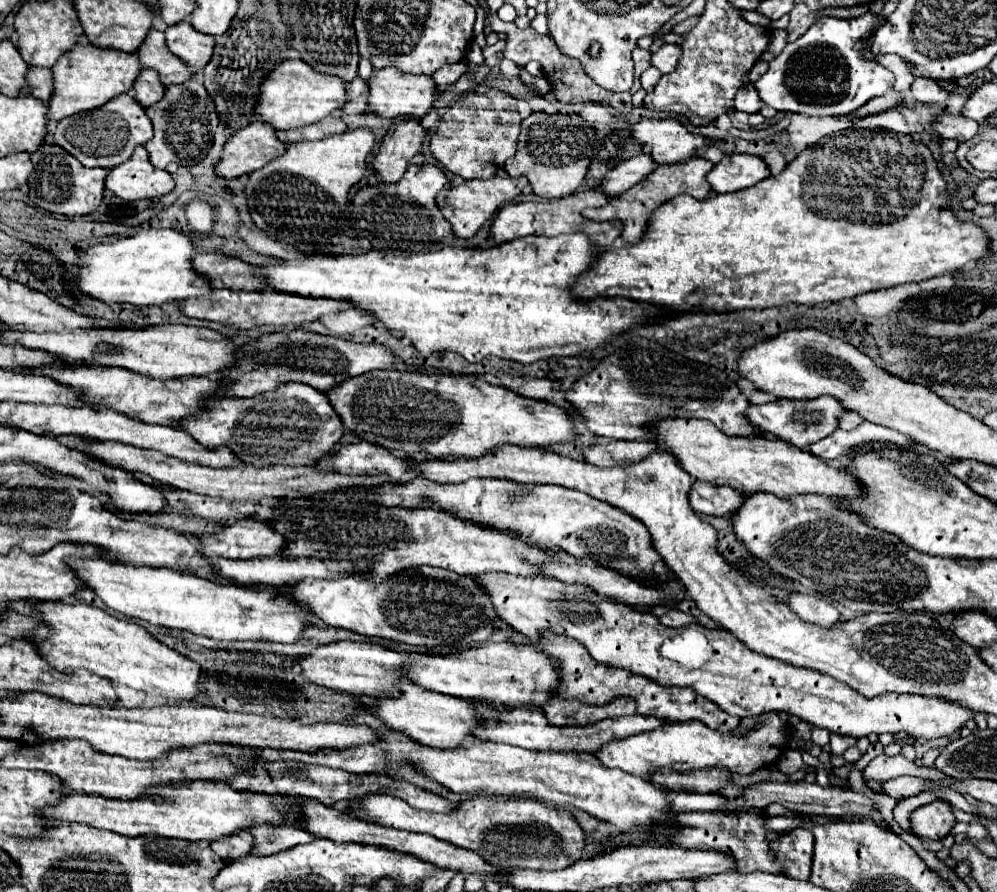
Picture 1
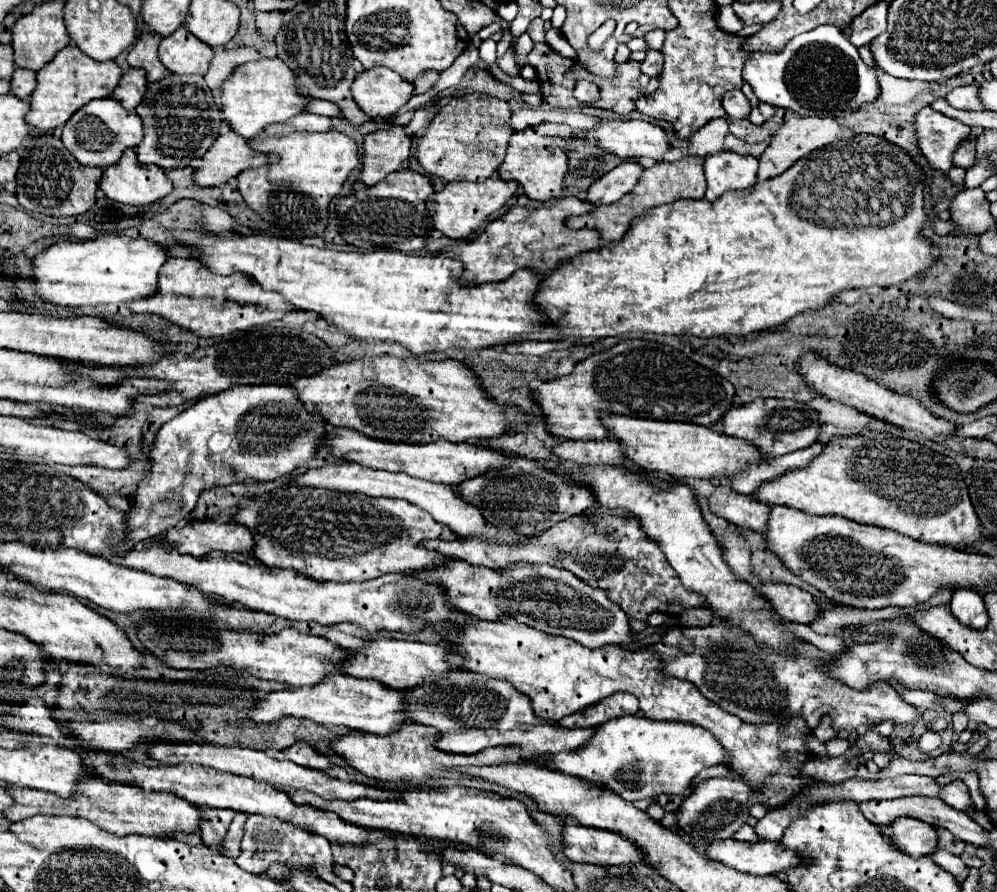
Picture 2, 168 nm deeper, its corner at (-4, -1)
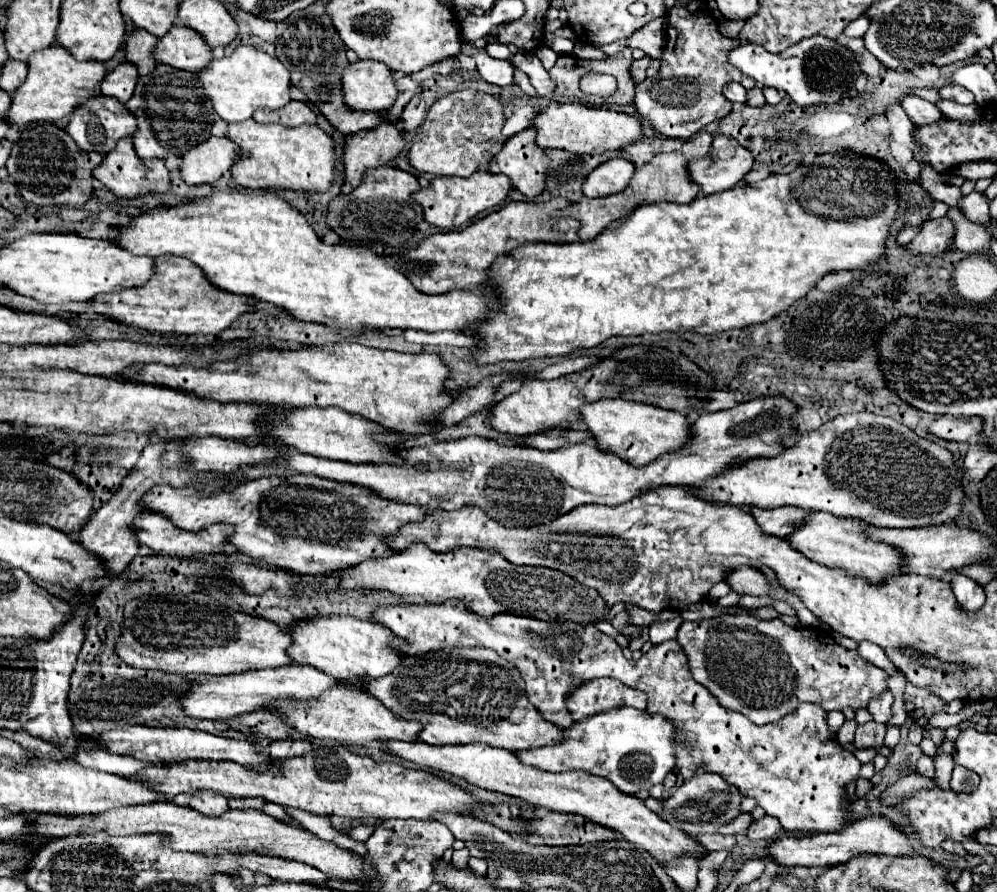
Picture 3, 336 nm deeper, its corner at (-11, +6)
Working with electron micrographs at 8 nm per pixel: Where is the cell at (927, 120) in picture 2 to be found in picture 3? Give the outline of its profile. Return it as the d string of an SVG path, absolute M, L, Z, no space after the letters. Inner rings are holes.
M905 96L905 98L901 100L901 106L903 106L903 110L905 110L907 116L909 116L909 120L911 120L915 126L933 124L933 122L937 122L937 120L943 116L941 110L939 110L935 104L927 102L927 100L921 100L919 96Z

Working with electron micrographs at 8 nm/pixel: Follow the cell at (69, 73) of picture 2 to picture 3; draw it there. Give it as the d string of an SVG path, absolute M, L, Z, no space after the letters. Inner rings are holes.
M49 46L27 58L27 80L11 94L11 106L5 120L9 124L29 124L29 122L55 122L73 112L75 106L83 104L87 98L99 92L99 84L105 78L103 62L79 62L65 48Z

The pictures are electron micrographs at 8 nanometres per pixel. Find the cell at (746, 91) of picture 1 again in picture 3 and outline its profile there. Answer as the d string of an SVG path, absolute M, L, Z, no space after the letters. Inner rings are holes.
M725 84L723 86L723 96L733 104L743 104L745 94L747 94L747 90L741 84Z

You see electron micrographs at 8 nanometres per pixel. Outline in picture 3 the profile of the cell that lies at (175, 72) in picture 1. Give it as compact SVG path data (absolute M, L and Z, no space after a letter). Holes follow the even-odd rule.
M133 30L125 42L125 60L135 64L139 76L145 76L155 70L157 62L151 56L157 38L145 30Z

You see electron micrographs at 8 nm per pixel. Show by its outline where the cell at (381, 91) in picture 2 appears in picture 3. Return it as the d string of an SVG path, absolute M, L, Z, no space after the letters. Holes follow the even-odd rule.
M355 60L341 76L345 106L361 112L389 110L397 98L391 70L375 60Z

